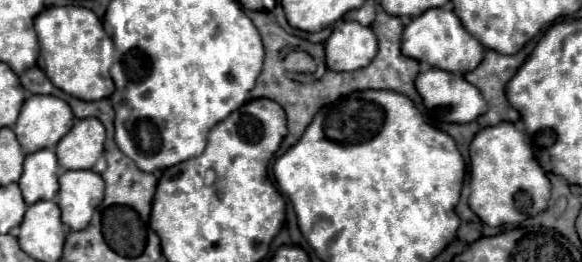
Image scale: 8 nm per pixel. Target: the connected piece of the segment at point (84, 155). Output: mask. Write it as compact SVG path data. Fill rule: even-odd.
M78 119L68 135L56 145L58 163L62 169L92 169L104 151L106 131L104 125L94 119Z

